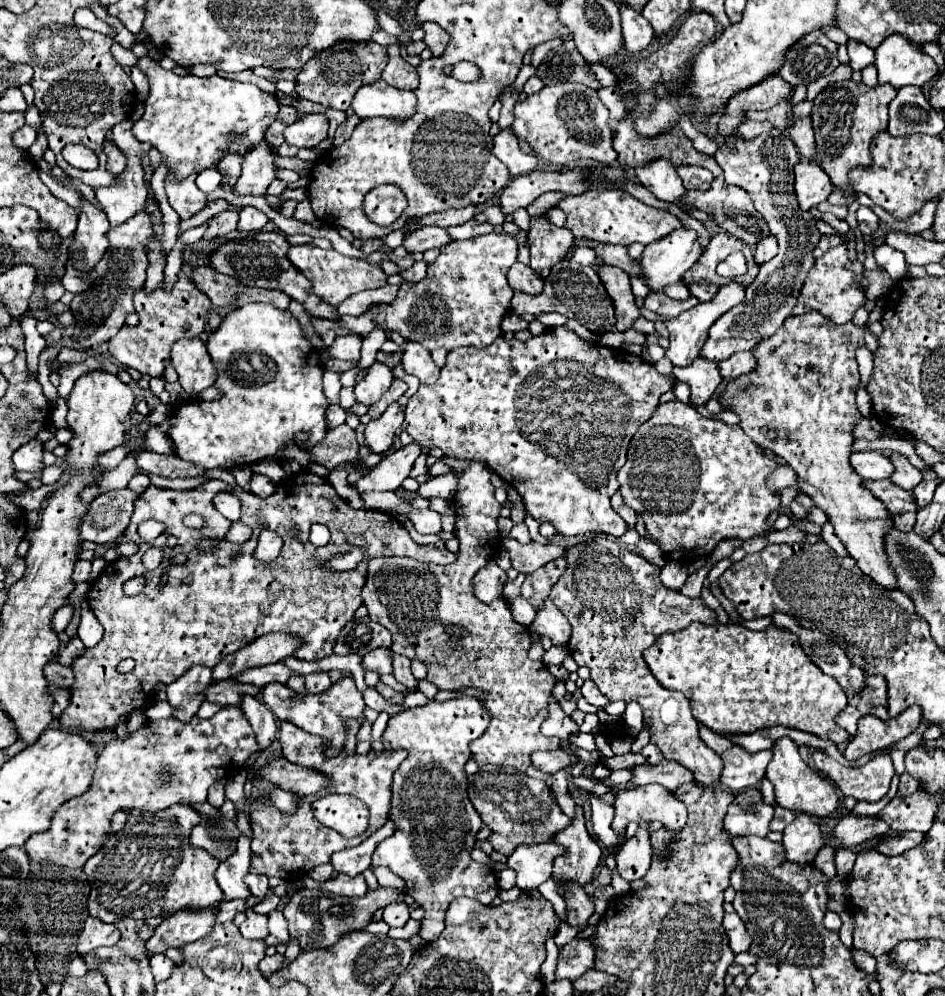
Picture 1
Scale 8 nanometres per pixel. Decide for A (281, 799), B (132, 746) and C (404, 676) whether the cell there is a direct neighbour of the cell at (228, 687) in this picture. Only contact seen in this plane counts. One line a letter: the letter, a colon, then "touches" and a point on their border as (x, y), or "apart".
A: apart
B: touches (233, 705)
C: apart

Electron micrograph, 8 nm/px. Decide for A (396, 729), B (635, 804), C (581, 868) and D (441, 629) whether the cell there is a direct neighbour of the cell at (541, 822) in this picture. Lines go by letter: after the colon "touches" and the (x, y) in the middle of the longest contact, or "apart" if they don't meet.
A: touches (472, 803)
B: apart
C: touches (560, 831)
D: touches (503, 766)

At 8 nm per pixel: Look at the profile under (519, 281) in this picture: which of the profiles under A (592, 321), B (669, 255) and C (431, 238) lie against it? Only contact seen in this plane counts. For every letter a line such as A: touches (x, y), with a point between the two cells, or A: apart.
A: touches (531, 294)
B: apart
C: apart

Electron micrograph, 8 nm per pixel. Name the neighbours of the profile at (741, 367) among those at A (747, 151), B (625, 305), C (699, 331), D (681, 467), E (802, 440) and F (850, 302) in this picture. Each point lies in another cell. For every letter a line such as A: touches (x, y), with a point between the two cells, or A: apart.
A: touches (733, 354)
B: apart
C: apart
D: apart
E: touches (750, 371)
F: apart

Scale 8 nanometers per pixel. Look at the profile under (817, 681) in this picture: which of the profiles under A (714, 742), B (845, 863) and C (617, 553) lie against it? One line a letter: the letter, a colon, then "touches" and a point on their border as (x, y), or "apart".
A: touches (712, 730)
B: apart
C: touches (657, 679)

